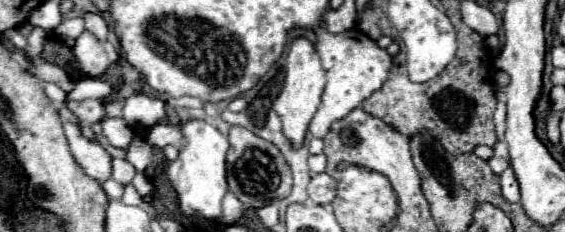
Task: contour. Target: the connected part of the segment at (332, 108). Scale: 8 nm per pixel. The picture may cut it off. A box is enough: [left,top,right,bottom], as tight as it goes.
[309,28,393,138]

